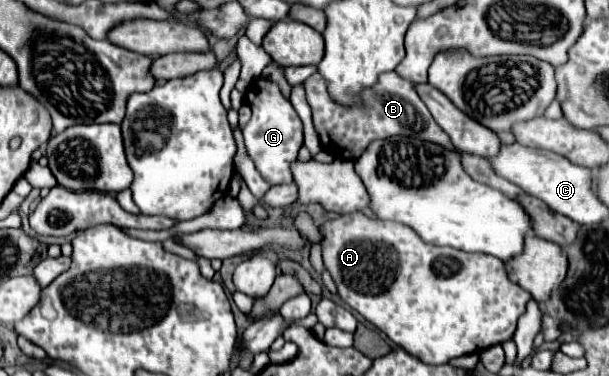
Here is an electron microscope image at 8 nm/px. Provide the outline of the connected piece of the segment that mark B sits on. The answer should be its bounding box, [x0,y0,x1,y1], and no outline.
[305,73,449,161]

